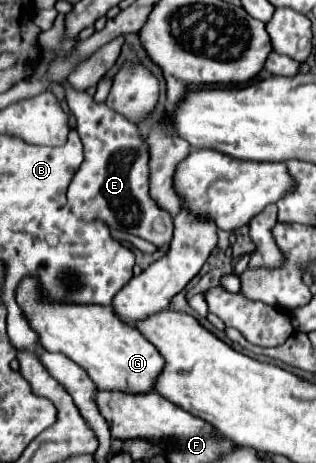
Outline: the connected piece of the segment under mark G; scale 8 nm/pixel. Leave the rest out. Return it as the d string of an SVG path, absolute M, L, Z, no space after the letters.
M26 277L18 287L18 303L34 331L38 331L40 343L48 351L64 353L68 359L86 369L100 391L126 391L140 395L156 391L154 383L166 361L136 327L122 323L110 307L46 303L40 295L38 283L30 277Z

